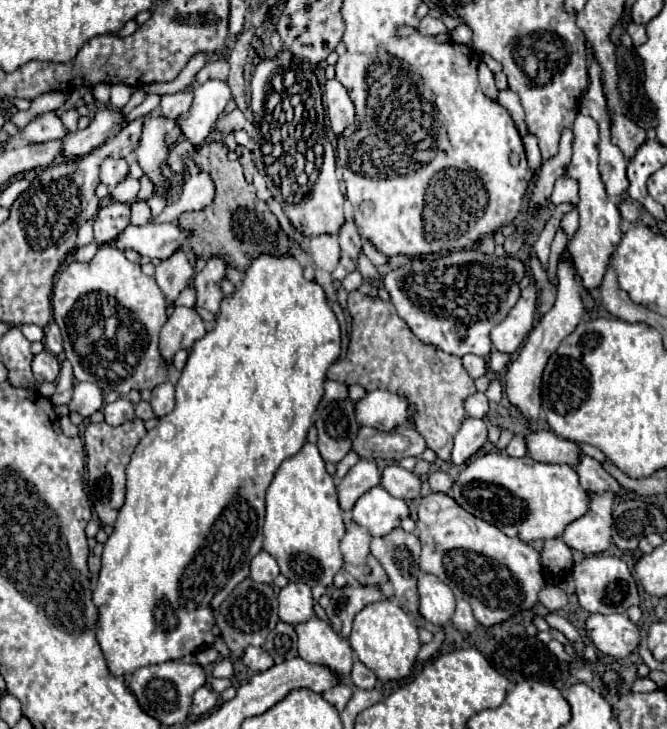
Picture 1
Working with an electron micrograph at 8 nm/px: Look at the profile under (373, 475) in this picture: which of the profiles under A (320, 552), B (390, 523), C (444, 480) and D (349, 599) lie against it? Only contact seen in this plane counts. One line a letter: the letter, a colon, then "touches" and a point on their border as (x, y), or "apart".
A: touches (337, 498)
B: touches (362, 495)
C: apart
D: apart

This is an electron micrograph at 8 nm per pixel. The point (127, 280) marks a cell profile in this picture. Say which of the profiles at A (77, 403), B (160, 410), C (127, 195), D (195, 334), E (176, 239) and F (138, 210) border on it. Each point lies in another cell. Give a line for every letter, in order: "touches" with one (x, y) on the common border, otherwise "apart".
A: touches (93, 384)
B: touches (161, 383)
C: apart
D: touches (158, 345)
E: touches (116, 247)
F: apart

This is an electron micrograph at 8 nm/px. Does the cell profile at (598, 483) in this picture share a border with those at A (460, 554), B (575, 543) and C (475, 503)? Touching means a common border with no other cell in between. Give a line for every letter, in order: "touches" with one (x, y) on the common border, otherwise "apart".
A: apart
B: touches (603, 491)
C: touches (579, 480)

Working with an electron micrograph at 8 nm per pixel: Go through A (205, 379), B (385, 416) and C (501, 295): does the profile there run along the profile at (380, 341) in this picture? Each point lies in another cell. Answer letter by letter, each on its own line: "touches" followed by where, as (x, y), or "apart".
A: touches (329, 367)
B: touches (397, 395)
C: touches (418, 337)

